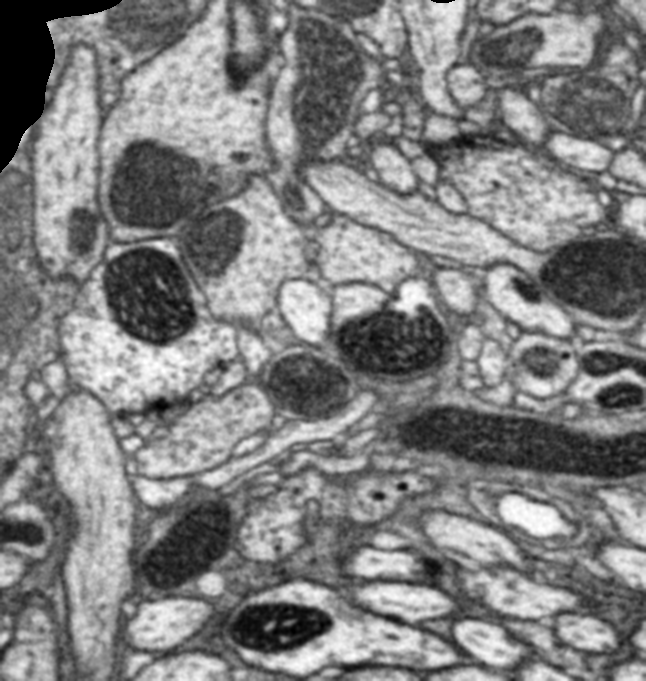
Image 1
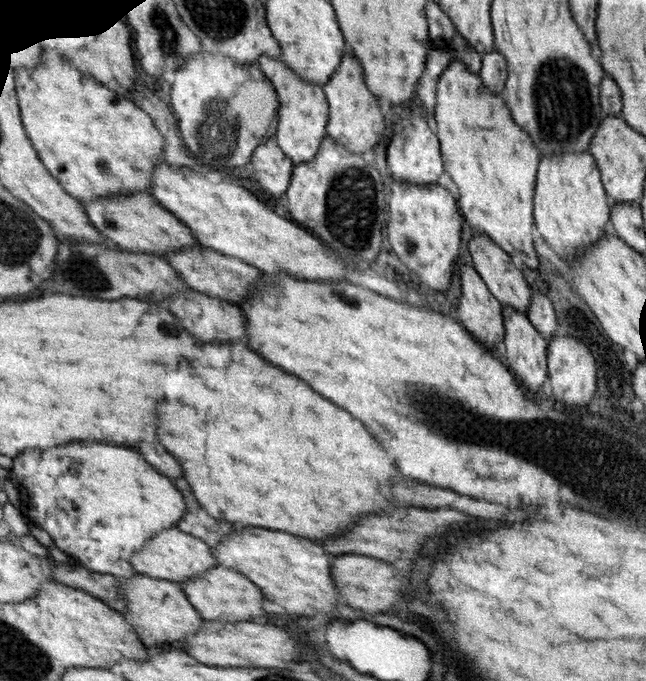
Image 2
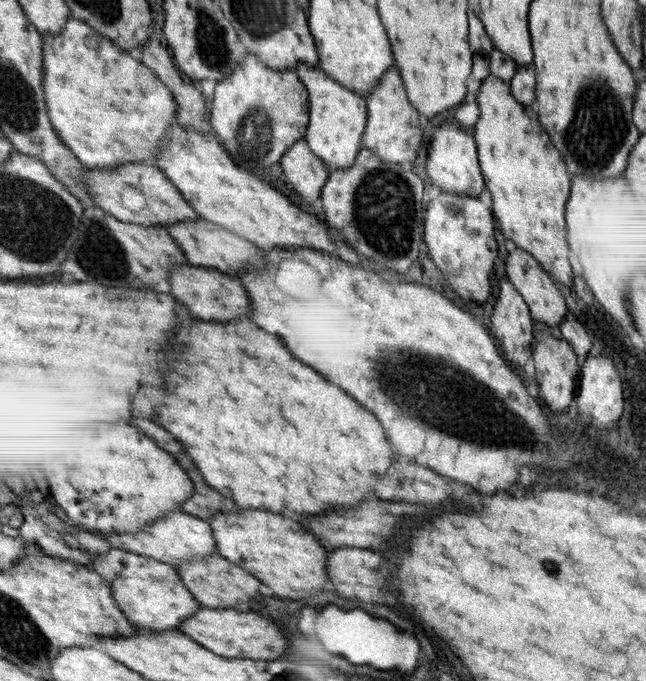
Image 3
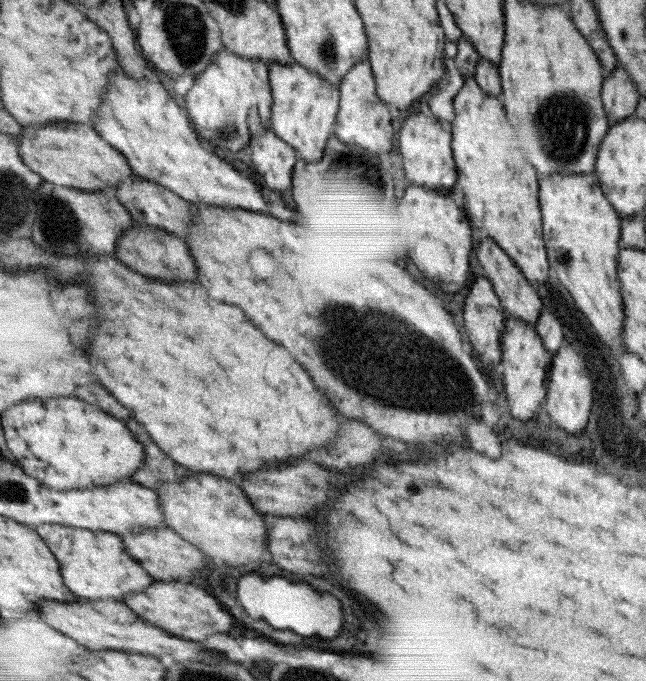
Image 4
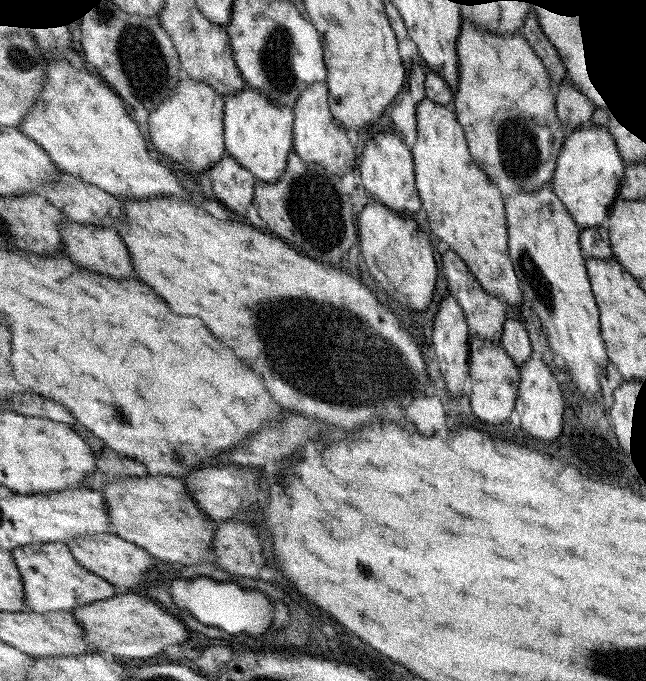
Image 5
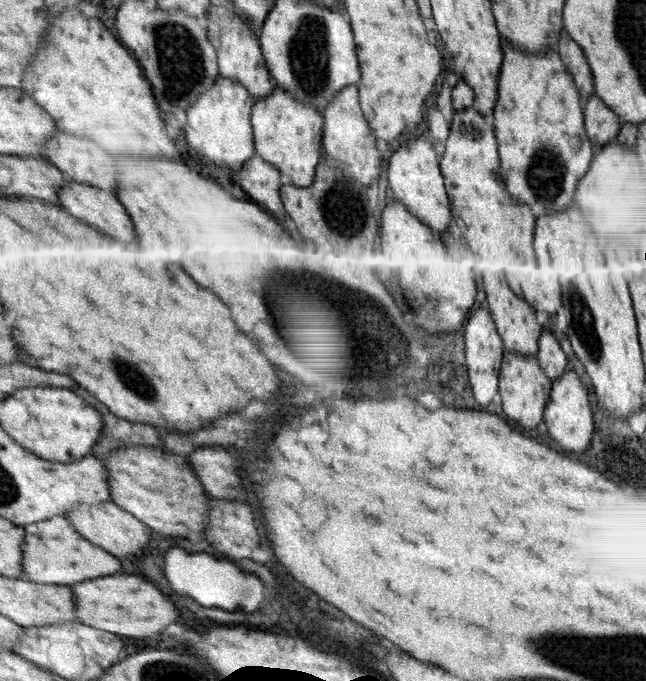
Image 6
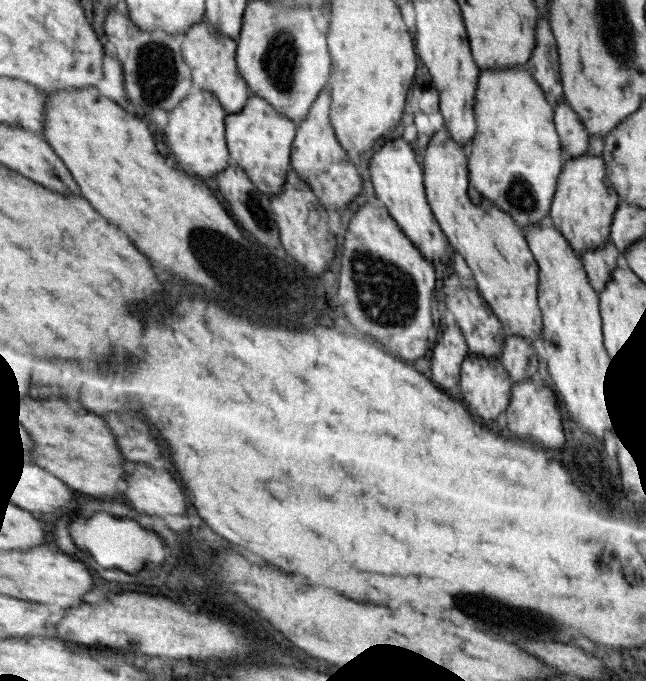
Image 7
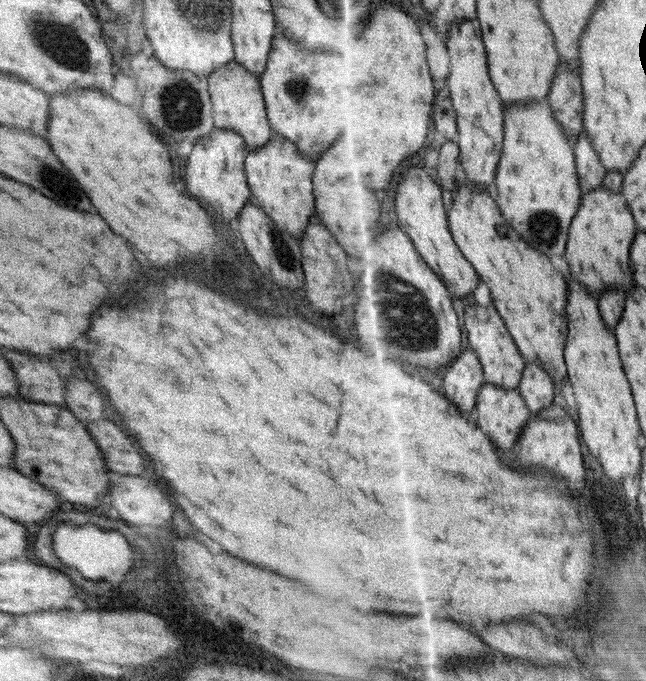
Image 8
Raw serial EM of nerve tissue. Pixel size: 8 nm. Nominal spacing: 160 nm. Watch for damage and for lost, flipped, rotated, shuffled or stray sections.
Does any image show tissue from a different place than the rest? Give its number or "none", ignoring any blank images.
1

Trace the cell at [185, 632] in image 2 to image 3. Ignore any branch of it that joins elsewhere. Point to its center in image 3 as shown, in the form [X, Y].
[151, 594]

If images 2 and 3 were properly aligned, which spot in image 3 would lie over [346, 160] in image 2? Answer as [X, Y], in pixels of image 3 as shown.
[385, 159]

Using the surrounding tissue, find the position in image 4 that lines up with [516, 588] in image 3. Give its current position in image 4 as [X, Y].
[491, 568]

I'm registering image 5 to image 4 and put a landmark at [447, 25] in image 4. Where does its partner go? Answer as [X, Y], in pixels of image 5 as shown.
[403, 30]

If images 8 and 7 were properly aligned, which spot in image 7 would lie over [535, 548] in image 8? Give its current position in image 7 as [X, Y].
[522, 532]

